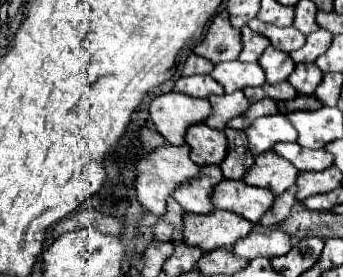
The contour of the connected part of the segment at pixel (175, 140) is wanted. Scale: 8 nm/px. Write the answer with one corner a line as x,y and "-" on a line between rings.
171,91
155,97
149,113
151,121
167,143
183,145
187,129
203,123
211,115
211,105
207,99
193,99
189,95

